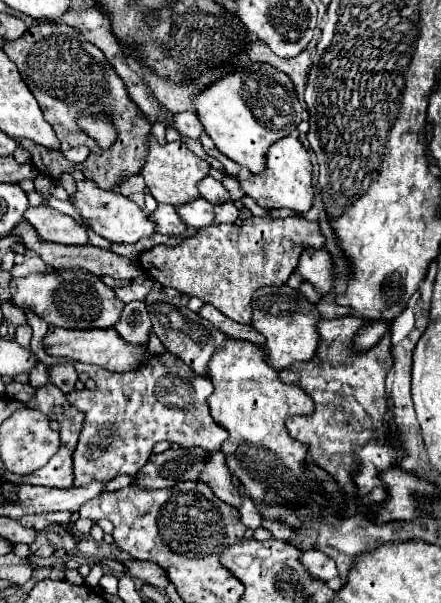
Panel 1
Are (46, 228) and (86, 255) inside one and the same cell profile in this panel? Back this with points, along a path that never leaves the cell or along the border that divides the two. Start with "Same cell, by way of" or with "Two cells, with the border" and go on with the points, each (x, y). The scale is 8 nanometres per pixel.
Two cells, with the border (24, 220), (32, 225), (33, 230), (36, 230), (36, 233), (44, 241), (73, 246), (89, 244)

